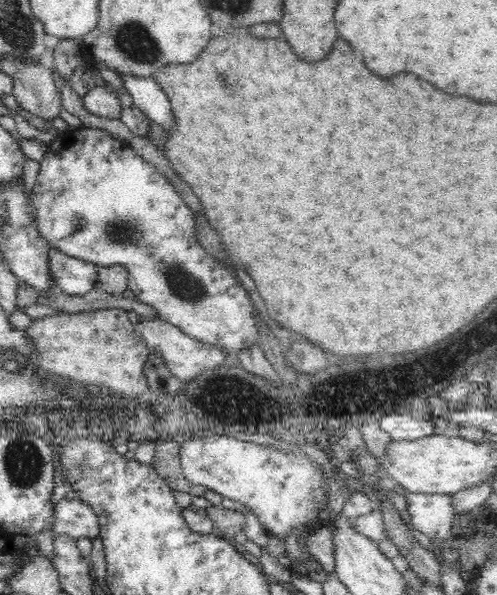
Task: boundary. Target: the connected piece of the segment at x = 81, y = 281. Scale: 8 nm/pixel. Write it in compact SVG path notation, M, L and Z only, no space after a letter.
M49 249L48 273L55 287L67 294L82 295L98 284L96 265Z

